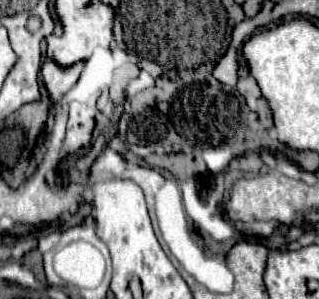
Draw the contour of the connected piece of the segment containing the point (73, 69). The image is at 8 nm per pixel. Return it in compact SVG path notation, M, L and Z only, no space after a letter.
M45 59L43 61L43 65L41 65L41 77L43 77L43 83L45 83L47 91L53 97L53 103L57 103L59 99L63 99L63 95L75 85L75 81L79 79L81 69L83 69L83 61L73 63L69 67L61 67L53 59Z

